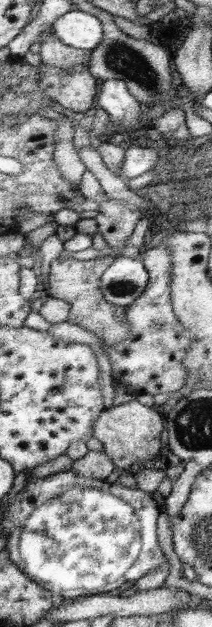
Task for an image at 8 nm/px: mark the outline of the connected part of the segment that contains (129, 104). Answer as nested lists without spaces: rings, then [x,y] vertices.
[[[123,79],[102,80],[102,90],[98,95],[98,105],[109,113],[113,121],[121,123],[121,131],[129,133],[133,125],[139,123],[140,103],[130,94]]]

